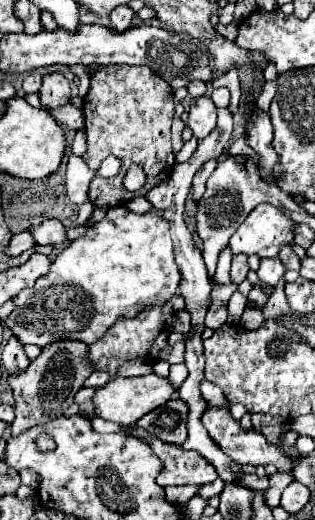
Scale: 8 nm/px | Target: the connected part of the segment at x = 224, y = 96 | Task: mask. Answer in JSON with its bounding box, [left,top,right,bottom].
[212,87,230,107]

